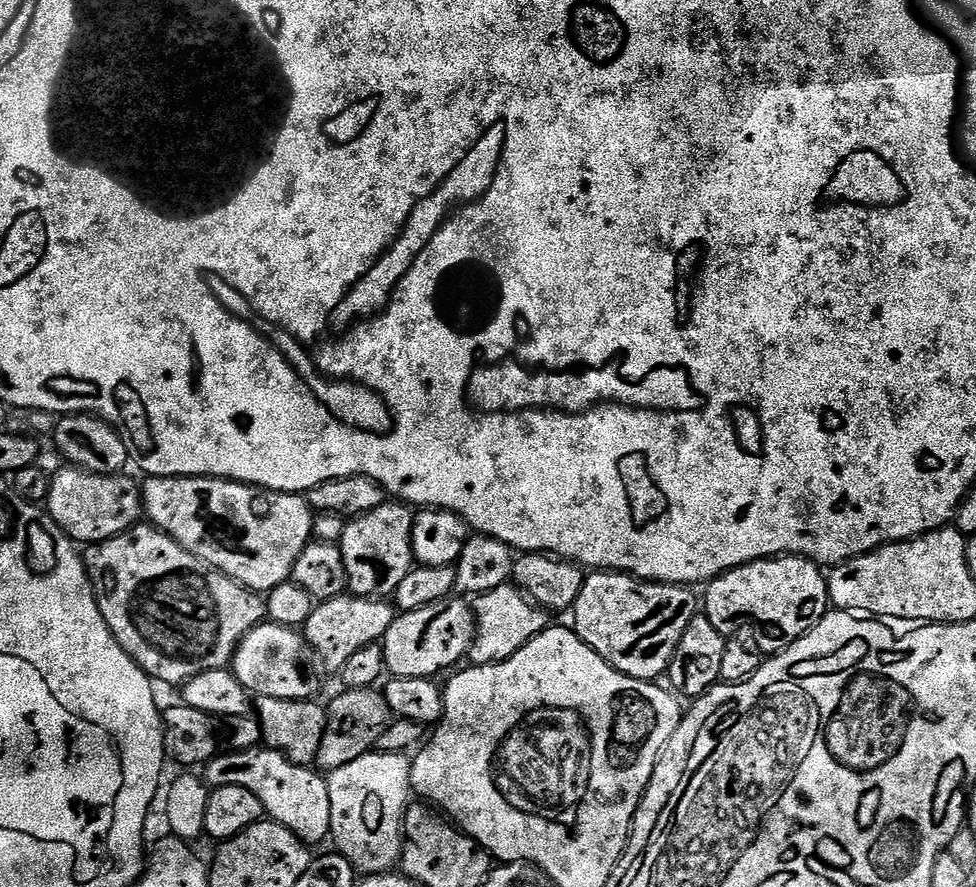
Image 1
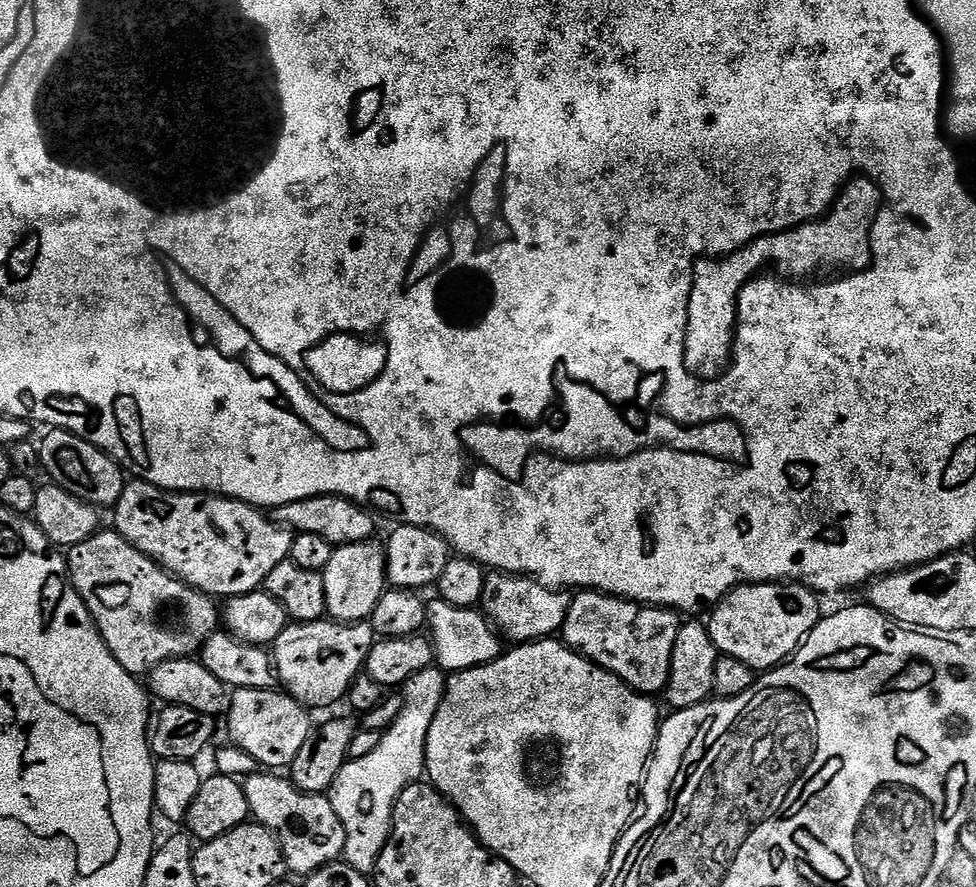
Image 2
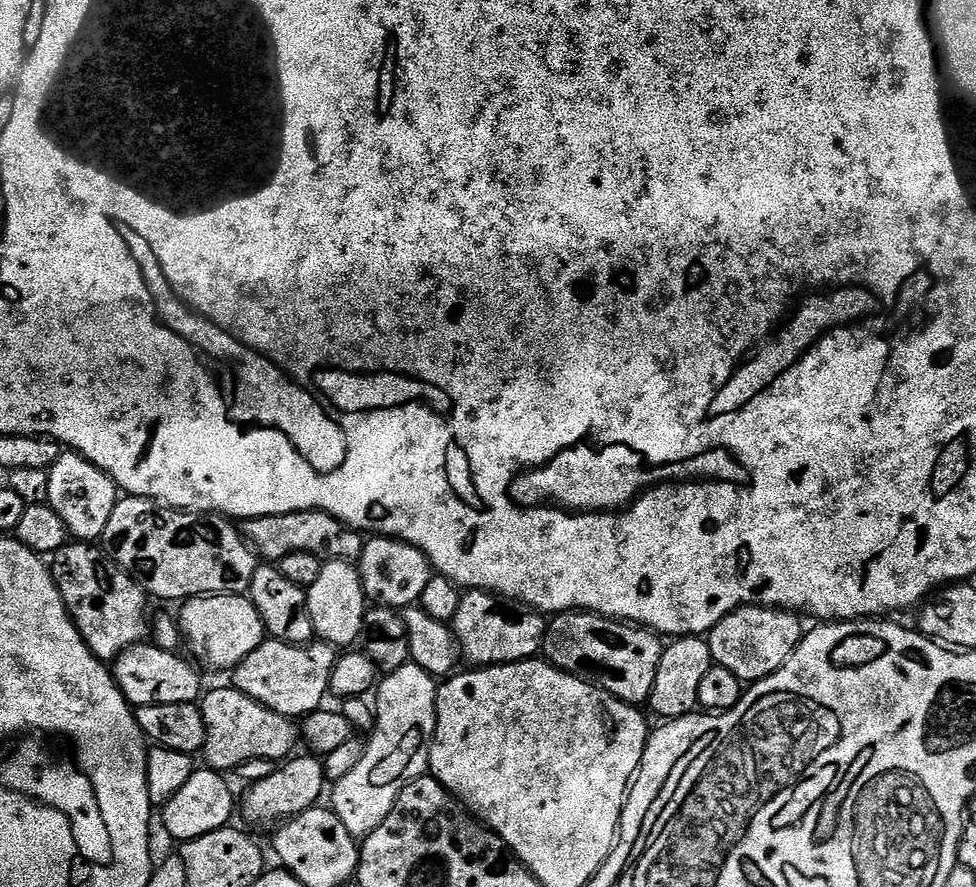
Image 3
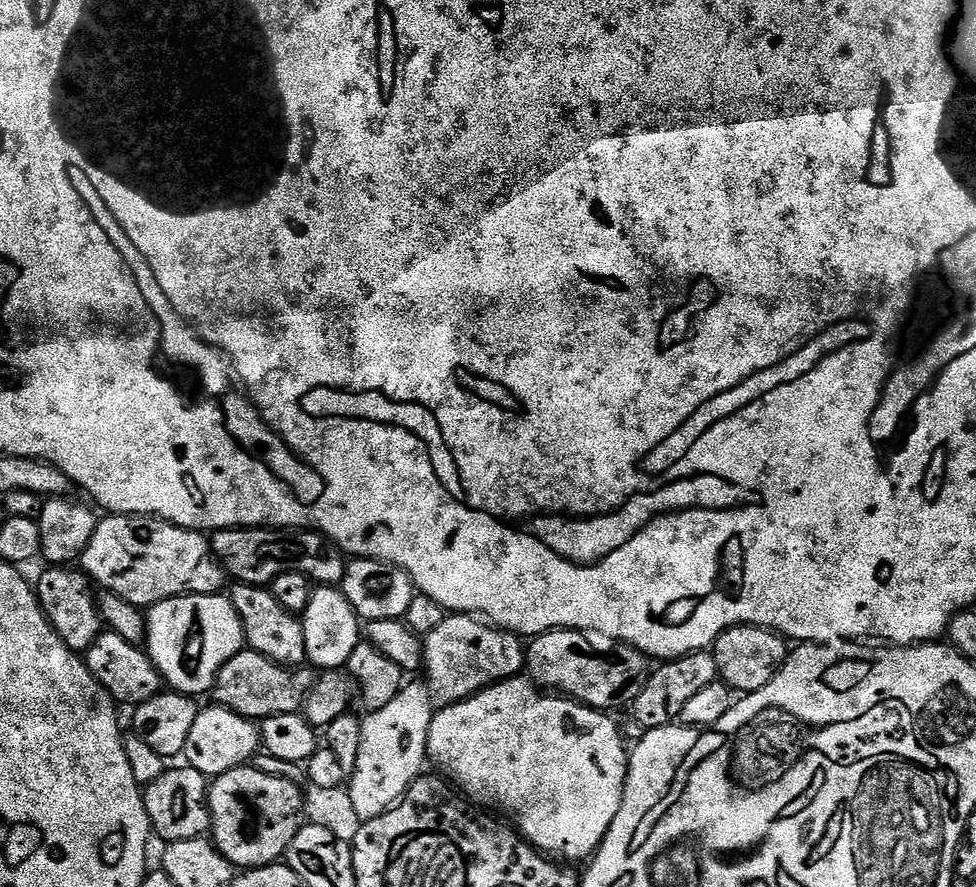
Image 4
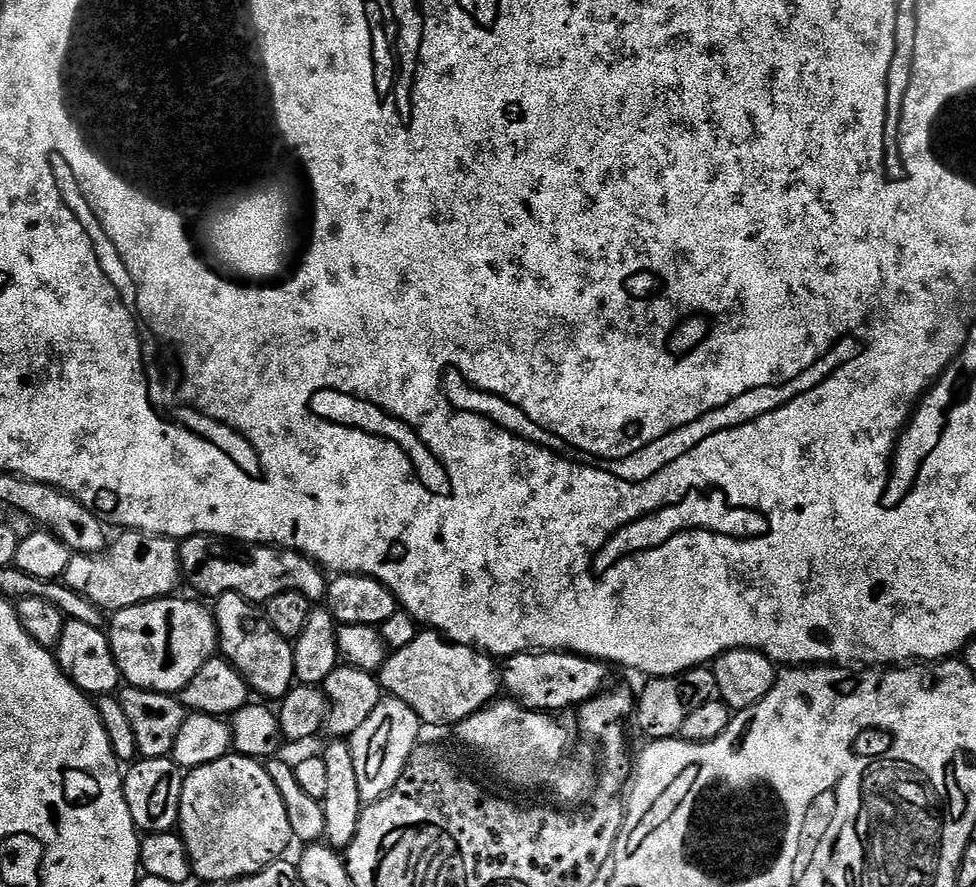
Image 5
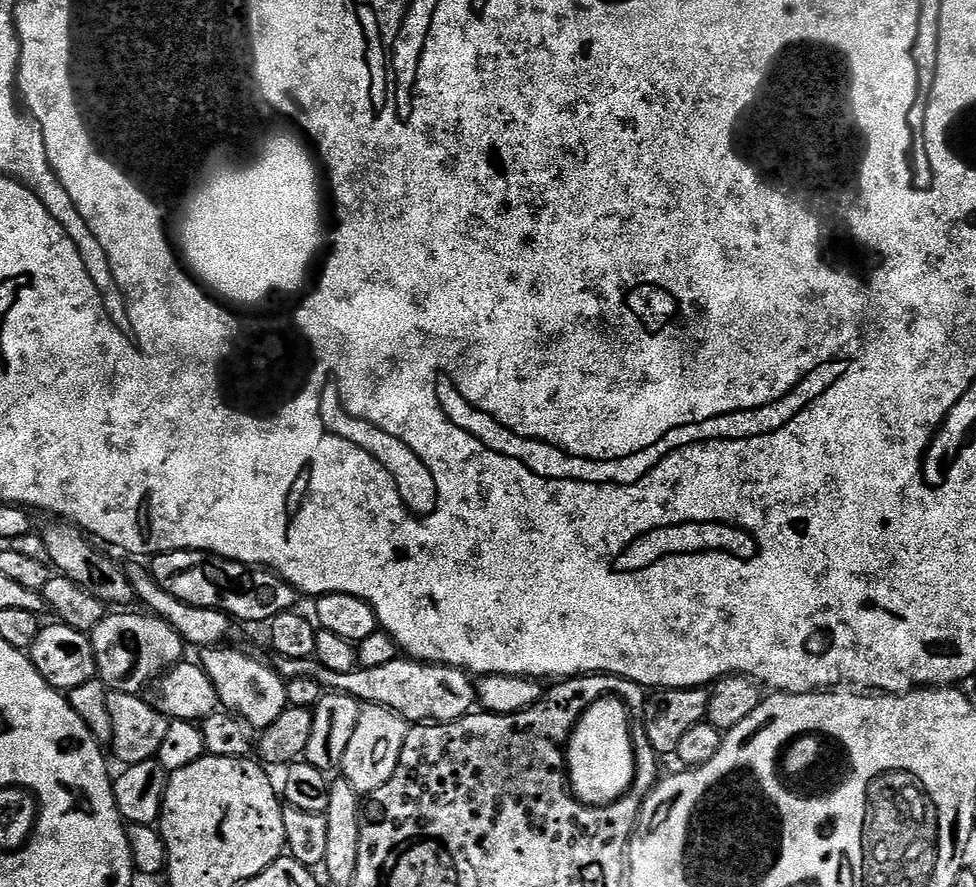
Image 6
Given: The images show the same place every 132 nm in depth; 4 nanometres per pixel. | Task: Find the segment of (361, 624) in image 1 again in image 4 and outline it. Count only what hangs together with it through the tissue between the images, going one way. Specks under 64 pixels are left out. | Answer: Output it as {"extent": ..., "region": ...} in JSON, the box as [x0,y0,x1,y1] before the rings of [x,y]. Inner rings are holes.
{"extent":[211,650,305,722],"region":[[[242,650],[230,662],[222,666],[216,675],[216,685],[212,687],[211,699],[222,708],[228,708],[239,716],[247,716],[253,722],[263,722],[268,716],[281,716],[301,711],[305,689],[291,676],[289,669],[276,664],[268,656],[251,650]]]}

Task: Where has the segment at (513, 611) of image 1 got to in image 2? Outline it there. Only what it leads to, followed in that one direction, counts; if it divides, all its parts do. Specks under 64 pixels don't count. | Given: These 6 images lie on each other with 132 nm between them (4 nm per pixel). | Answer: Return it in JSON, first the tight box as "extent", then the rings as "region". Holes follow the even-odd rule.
{"extent":[426,599,502,674],"region":[[[442,599],[433,600],[433,604],[429,603],[426,608],[426,632],[430,637],[435,667],[455,674],[489,664],[502,655],[501,637],[476,608],[455,608]]]}

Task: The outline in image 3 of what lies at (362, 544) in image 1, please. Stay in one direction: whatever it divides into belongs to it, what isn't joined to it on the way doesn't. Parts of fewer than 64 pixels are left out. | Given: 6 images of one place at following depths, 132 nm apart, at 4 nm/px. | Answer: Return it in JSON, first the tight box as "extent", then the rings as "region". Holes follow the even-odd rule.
{"extent":[306,560,366,650],"region":[[[329,560],[323,565],[317,581],[306,588],[310,622],[316,636],[323,643],[344,650],[361,639],[364,630],[366,597],[360,581],[360,573],[355,563],[347,560]]]}

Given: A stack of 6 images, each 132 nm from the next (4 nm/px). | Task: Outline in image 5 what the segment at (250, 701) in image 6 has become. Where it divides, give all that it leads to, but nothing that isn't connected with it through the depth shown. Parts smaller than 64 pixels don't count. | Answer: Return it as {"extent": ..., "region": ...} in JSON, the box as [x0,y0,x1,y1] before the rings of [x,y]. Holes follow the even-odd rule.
{"extent":[214,592,294,702],"region":[[[227,592],[215,597],[214,615],[218,652],[223,659],[230,661],[240,671],[249,689],[265,701],[279,702],[294,687],[294,644],[274,630],[265,616],[265,609],[247,600],[237,592]]]}

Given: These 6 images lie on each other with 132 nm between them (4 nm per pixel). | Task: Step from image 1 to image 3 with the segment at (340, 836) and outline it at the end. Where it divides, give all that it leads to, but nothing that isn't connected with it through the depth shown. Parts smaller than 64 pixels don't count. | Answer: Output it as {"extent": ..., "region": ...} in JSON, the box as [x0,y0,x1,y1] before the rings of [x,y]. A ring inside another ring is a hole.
{"extent":[330,662,437,838],"region":[[[411,662],[404,664],[398,670],[387,673],[379,681],[374,697],[374,727],[367,737],[362,754],[362,762],[346,774],[346,778],[335,781],[330,807],[336,816],[350,830],[350,834],[363,838],[372,833],[379,824],[390,814],[396,805],[396,799],[401,790],[411,782],[417,780],[429,771],[428,749],[432,742],[432,735],[436,733],[436,689],[437,681],[422,666]]]}

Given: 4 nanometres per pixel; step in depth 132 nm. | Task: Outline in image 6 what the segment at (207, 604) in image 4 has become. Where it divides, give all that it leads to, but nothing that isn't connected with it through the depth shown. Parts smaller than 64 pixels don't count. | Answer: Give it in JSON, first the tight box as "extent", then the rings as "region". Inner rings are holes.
{"extent":[90,610,186,693],"region":[[[116,610],[113,616],[105,614],[90,635],[99,680],[114,692],[139,693],[157,676],[181,663],[183,656],[180,655],[186,651],[186,645],[161,616],[128,611],[132,610]]]}

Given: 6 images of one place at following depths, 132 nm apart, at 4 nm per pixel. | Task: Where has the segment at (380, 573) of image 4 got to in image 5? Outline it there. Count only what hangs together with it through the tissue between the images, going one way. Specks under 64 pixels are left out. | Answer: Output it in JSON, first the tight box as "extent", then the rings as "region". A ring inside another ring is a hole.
{"extent":[179,536,398,628],"region":[[[189,536],[179,541],[180,549],[180,570],[186,584],[189,584],[196,592],[201,592],[204,596],[215,598],[227,592],[237,592],[253,602],[267,602],[276,595],[284,592],[297,592],[304,595],[311,602],[320,602],[328,592],[326,607],[336,619],[337,625],[349,624],[350,626],[370,626],[375,628],[390,614],[398,610],[398,605],[394,594],[386,586],[382,586],[380,580],[375,580],[369,576],[345,576],[337,575],[336,580],[328,588],[329,577],[325,569],[321,568],[308,556],[296,552],[293,548],[278,548],[271,544],[245,544],[234,540],[226,540],[218,536]]]}

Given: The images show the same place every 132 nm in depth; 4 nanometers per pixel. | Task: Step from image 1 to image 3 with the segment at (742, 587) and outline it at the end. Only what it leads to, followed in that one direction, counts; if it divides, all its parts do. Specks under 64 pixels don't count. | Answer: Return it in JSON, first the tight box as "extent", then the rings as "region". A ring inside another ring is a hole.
{"extent":[706,606,802,682],"region":[[[745,606],[731,612],[718,622],[706,639],[712,651],[713,661],[719,667],[730,670],[741,682],[765,680],[774,674],[792,656],[792,651],[802,639],[801,617],[791,610],[767,606]]]}

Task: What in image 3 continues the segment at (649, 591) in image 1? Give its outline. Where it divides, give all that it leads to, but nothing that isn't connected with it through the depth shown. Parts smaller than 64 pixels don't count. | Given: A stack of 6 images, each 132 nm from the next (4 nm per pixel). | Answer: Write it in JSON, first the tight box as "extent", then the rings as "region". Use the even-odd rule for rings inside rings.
{"extent":[542,610,664,706],"region":[[[569,610],[548,620],[542,656],[556,668],[595,684],[627,704],[640,706],[652,695],[664,649],[661,637],[643,626],[597,616],[594,612]]]}

